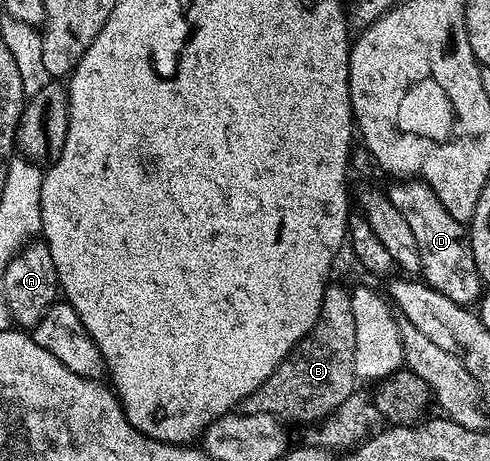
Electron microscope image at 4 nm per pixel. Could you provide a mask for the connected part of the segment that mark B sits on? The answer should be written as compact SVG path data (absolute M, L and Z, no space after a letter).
M330 284L324 289L324 299L314 328L284 357L282 364L242 403L246 414L275 414L281 419L297 418L316 424L332 414L357 389L354 348L356 325L354 304L349 287Z

